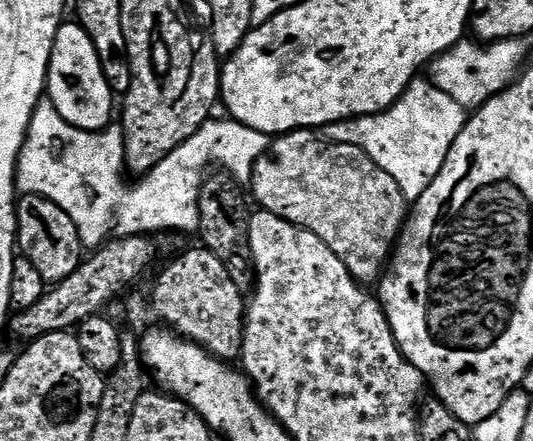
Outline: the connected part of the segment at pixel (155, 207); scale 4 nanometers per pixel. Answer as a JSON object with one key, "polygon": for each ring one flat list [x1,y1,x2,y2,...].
{"polygon":[[43,98,38,101,36,110,32,114,30,119,30,125,26,131,26,141,24,142,20,154,18,155,18,175,16,177,16,188,19,193,28,196,43,196,48,198,52,202,56,202,56,206,60,206,60,210,64,210,64,214,68,214,72,218,72,222,76,222,76,230,80,234,80,242,83,249,97,250,107,243,115,235,114,227,118,224,117,235,123,236,146,236,147,234,154,234,150,232,162,232,165,228,175,228,178,232,191,232,191,234,197,233,200,226,200,206,198,205,198,199,200,198,200,190,202,189,202,181,207,175,208,169,206,167,209,164,218,164,219,169,225,170,233,180,238,181,239,185,249,185,252,174,254,173,254,167,258,159,266,153,266,149,270,146,271,137,266,136,260,130,252,130,248,126,243,124,237,124,236,121,223,118,223,120,217,120,217,118,211,118,206,121,205,124,200,126,200,130,196,134,192,134,192,138,188,138,183,142,179,148,172,150,168,155,163,158,157,166,155,166,151,172,145,173,135,184,130,184,126,188,126,184,122,181,124,177,124,169,126,166,126,147,124,146,124,138,122,137,121,127,111,126,101,132,89,132,88,130,80,130,76,126,72,126,68,122,64,122,64,118,60,118,60,114,56,110,56,106,52,106,52,102,48,98]]}

